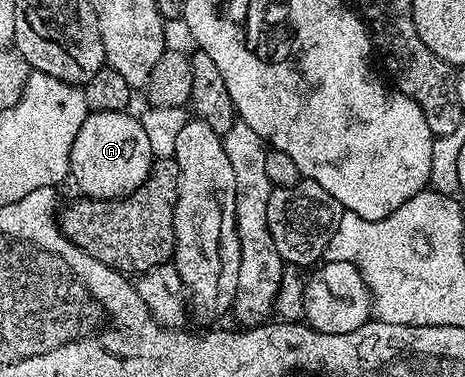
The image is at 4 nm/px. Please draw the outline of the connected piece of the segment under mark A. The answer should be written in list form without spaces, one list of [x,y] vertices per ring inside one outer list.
[[[89,112],[74,139],[70,151],[70,177],[76,180],[79,192],[85,197],[97,197],[103,201],[114,201],[129,197],[148,178],[153,163],[150,143],[146,131],[142,131],[139,116],[131,112]]]

